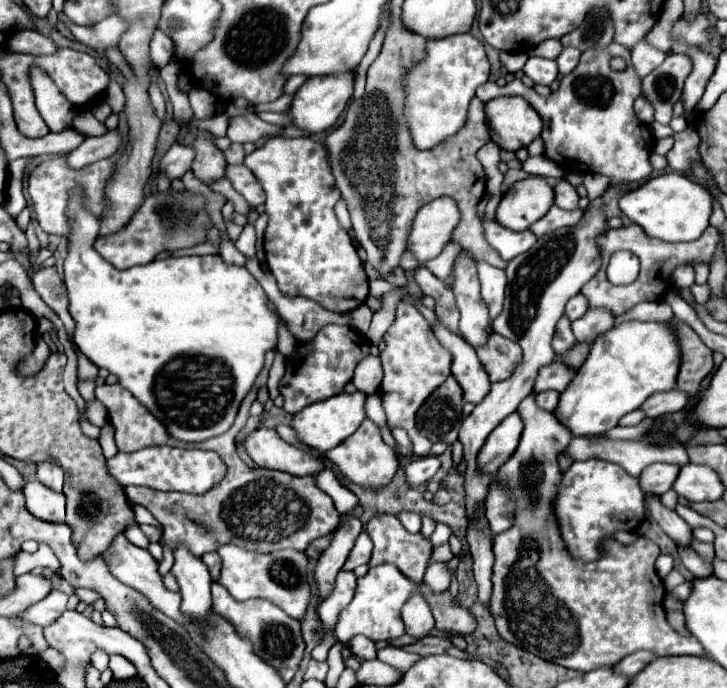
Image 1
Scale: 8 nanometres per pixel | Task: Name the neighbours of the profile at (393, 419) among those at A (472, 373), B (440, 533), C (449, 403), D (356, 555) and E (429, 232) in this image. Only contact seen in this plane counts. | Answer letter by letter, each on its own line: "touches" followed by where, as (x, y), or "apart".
A: touches (444, 348)
B: apart
C: touches (432, 391)
D: apart
E: apart

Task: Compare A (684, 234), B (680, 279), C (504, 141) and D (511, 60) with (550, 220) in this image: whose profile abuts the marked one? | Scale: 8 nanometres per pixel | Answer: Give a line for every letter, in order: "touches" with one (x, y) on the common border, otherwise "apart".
A: apart
B: apart
C: apart
D: apart

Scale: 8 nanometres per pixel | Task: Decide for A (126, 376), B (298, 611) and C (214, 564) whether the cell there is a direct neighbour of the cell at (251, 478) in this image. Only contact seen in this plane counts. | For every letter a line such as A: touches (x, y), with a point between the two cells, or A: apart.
A: touches (234, 419)
B: touches (260, 551)
C: touches (207, 552)

